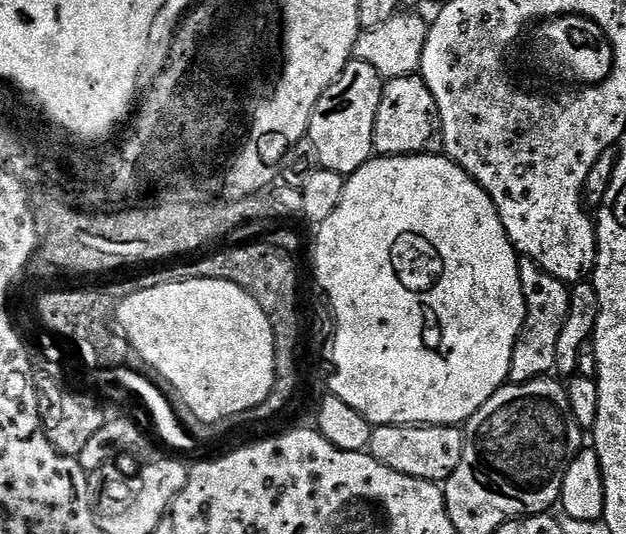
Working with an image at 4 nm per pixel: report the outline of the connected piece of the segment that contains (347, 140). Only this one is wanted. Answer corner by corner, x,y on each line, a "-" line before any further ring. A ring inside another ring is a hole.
354,57
343,69
343,73
339,73
337,80
316,96
317,104
311,113
307,138
315,141
322,167
348,177
354,175
362,165
374,158
375,113
379,113
382,86
383,80
380,73
371,65
367,65
365,58

